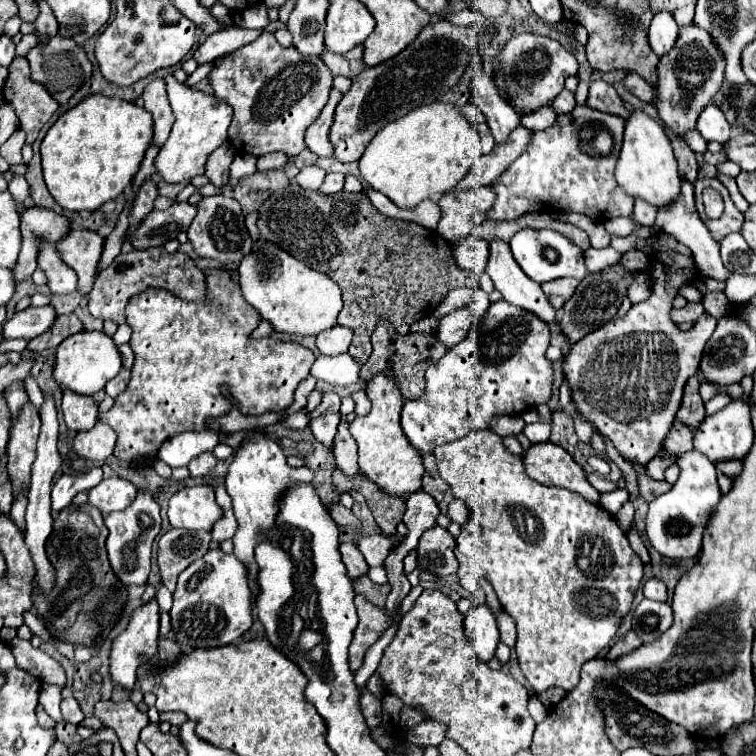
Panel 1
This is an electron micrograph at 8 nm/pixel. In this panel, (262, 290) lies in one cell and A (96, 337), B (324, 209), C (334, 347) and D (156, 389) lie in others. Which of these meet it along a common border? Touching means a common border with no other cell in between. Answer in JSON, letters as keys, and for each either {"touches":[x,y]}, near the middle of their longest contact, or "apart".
{"A":"apart","B":{"touches":[314,270]},"C":{"touches":[326,329]},"D":{"touches":[247,302]}}

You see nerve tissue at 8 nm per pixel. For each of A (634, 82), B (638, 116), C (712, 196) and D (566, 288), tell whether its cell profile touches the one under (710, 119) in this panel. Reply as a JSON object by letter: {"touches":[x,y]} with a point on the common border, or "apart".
{"A":"apart","B":"apart","C":"apart","D":"apart"}

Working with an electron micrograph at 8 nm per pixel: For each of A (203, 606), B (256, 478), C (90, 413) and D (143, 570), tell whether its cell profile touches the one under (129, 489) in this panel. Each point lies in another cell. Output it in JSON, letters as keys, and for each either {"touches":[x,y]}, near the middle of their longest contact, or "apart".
{"A":"apart","B":"apart","C":"apart","D":{"touches":[123,508]}}

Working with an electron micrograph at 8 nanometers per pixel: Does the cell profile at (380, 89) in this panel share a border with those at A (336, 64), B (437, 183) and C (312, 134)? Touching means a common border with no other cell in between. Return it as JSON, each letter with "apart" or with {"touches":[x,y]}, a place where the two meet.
{"A":{"touches":[358,73]},"B":{"touches":[393,120]},"C":{"touches":[331,124]}}

